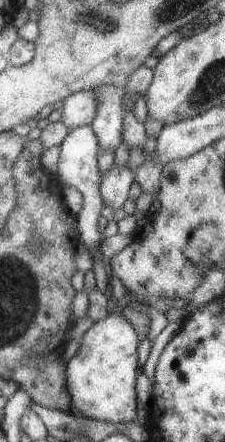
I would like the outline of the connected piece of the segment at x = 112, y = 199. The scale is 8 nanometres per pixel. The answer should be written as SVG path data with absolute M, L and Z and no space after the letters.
M110 162L108 170L99 174L98 194L102 198L103 206L112 210L121 208L127 199L128 188L134 180L134 170L128 168L127 164L116 164Z

